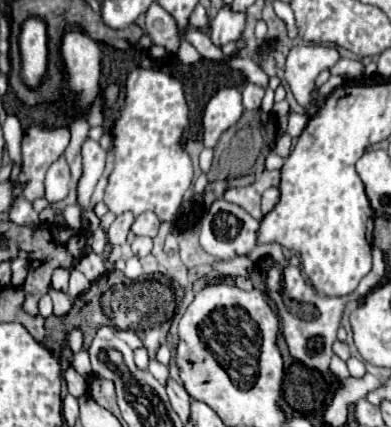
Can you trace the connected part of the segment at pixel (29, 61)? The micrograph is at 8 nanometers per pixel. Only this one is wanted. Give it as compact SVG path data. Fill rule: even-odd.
M31 17L22 26L19 36L23 80L29 86L37 86L45 74L48 63L47 30L43 20Z

